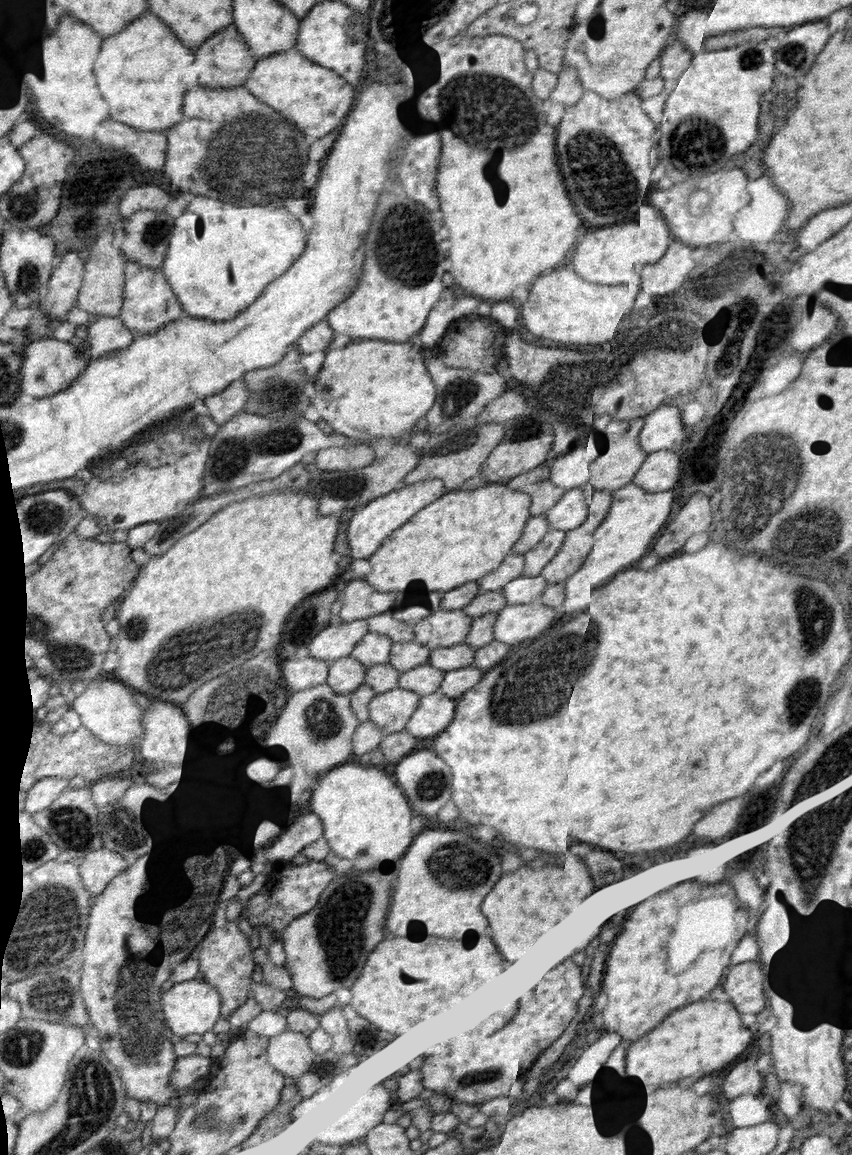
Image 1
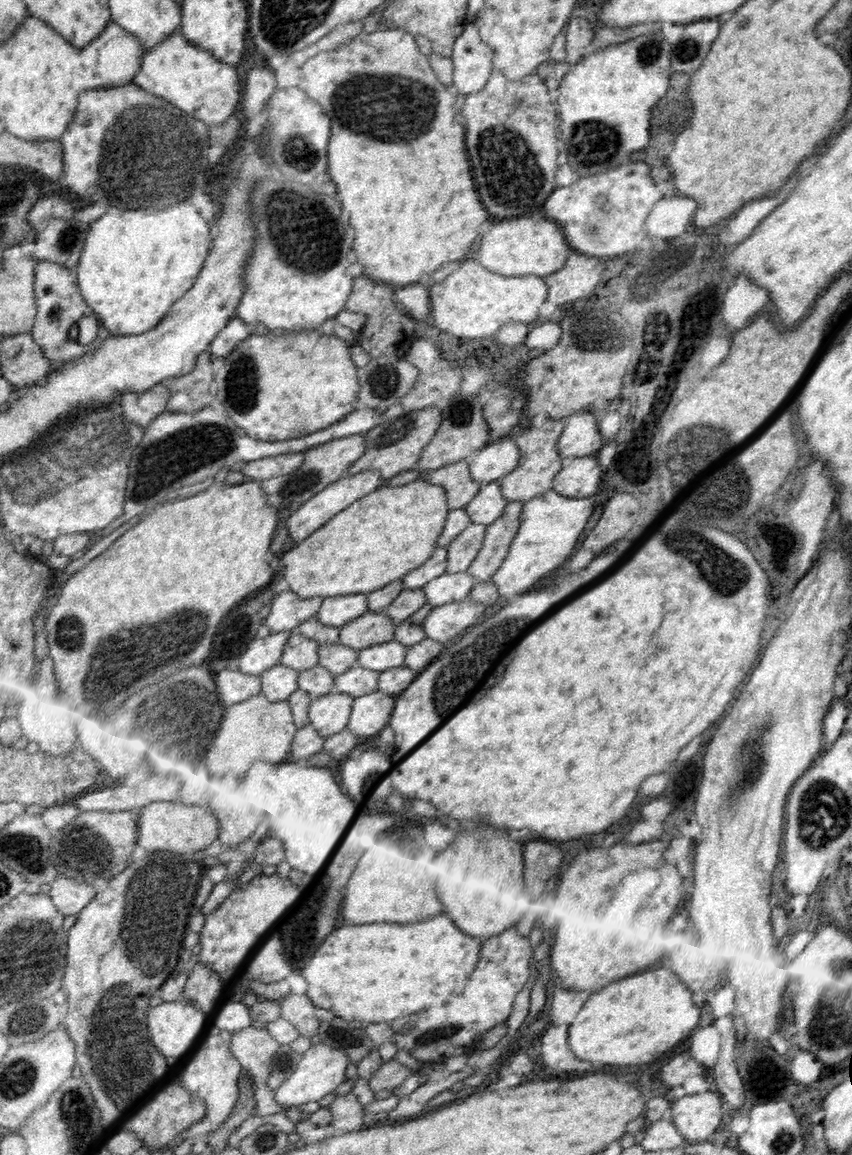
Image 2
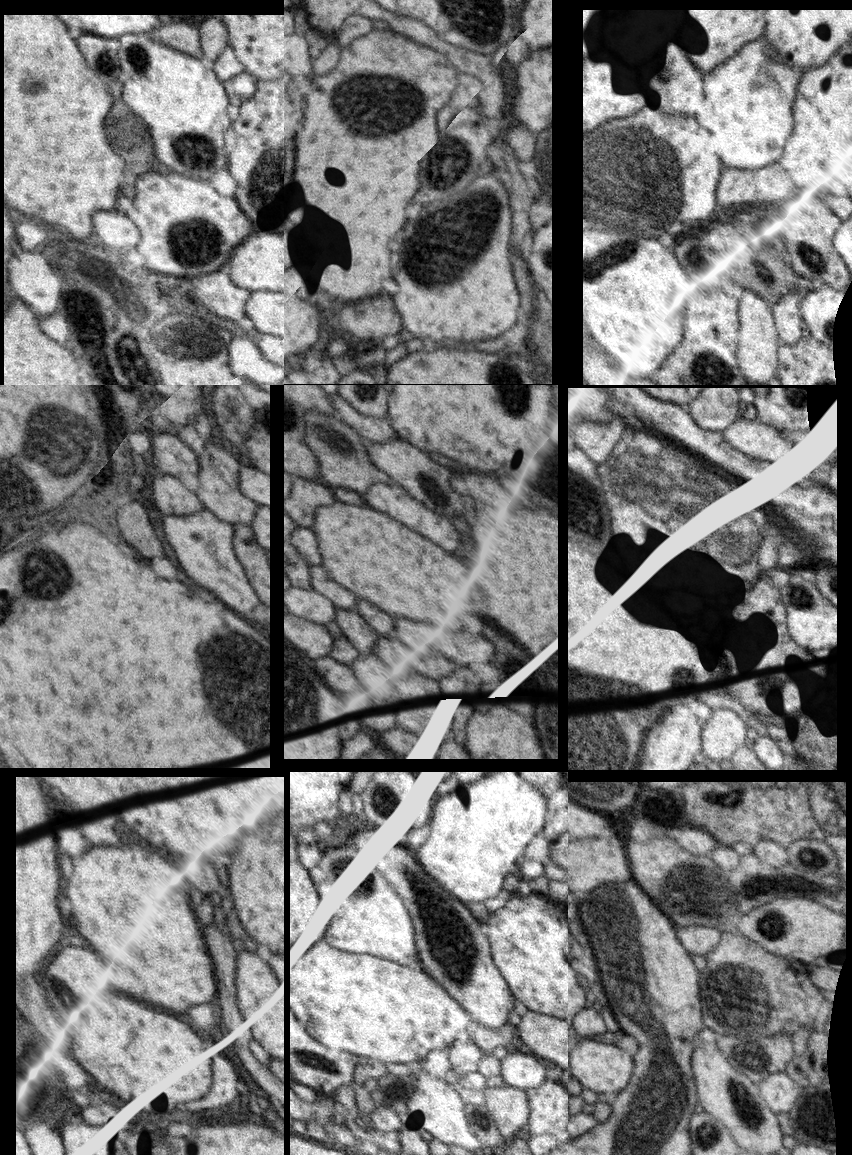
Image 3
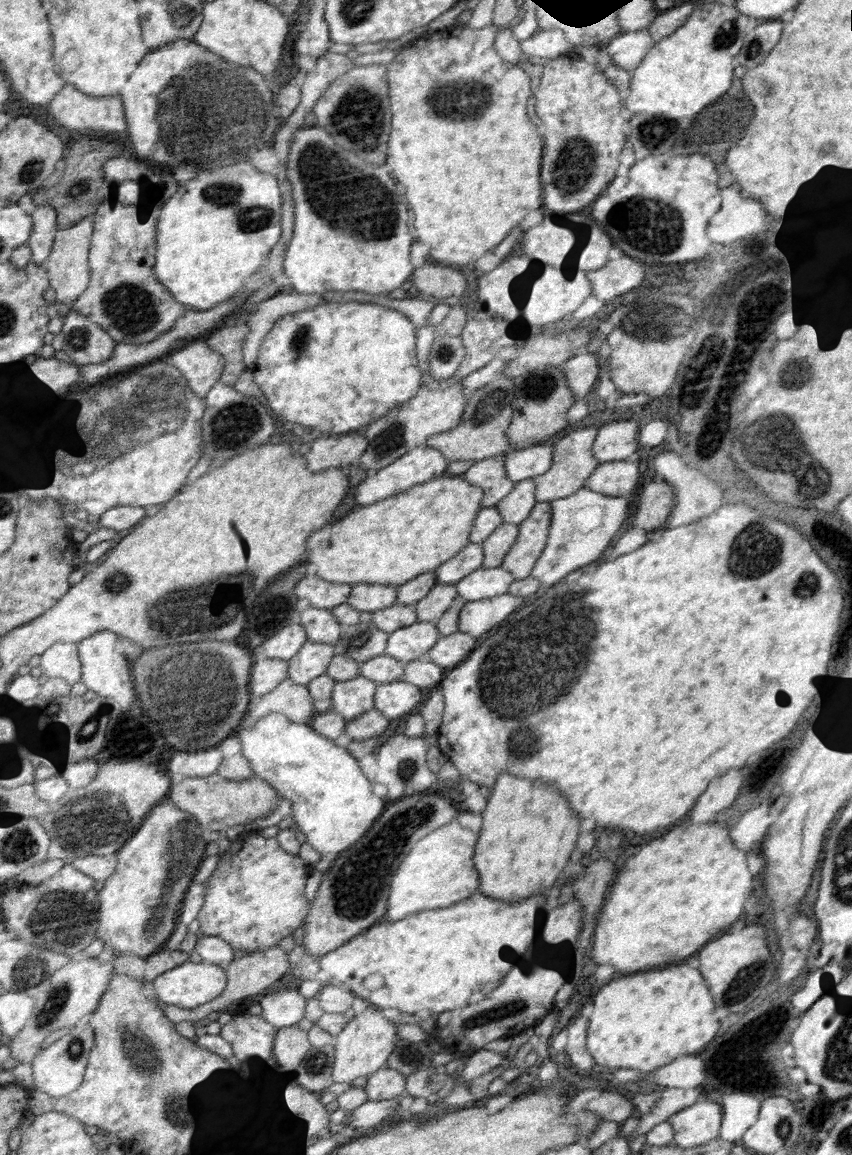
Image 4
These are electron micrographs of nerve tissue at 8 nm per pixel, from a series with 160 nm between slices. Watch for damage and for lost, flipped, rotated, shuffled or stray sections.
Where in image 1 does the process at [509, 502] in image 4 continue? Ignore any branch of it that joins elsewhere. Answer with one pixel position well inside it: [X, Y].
[572, 511]

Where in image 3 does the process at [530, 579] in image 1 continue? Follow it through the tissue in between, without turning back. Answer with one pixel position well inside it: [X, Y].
[305, 603]

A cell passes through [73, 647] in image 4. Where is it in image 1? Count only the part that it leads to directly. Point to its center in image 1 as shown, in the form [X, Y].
[106, 708]

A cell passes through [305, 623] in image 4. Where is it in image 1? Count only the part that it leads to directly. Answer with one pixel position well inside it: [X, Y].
[375, 649]

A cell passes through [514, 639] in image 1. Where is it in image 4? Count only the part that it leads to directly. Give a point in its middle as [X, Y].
[478, 616]

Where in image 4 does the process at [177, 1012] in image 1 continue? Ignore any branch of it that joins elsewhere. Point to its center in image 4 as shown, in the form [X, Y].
[193, 984]

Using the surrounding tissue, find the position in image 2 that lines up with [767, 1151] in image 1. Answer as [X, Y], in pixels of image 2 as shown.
[723, 1122]

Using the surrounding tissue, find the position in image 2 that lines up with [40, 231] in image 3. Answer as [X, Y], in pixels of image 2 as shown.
[750, 220]

